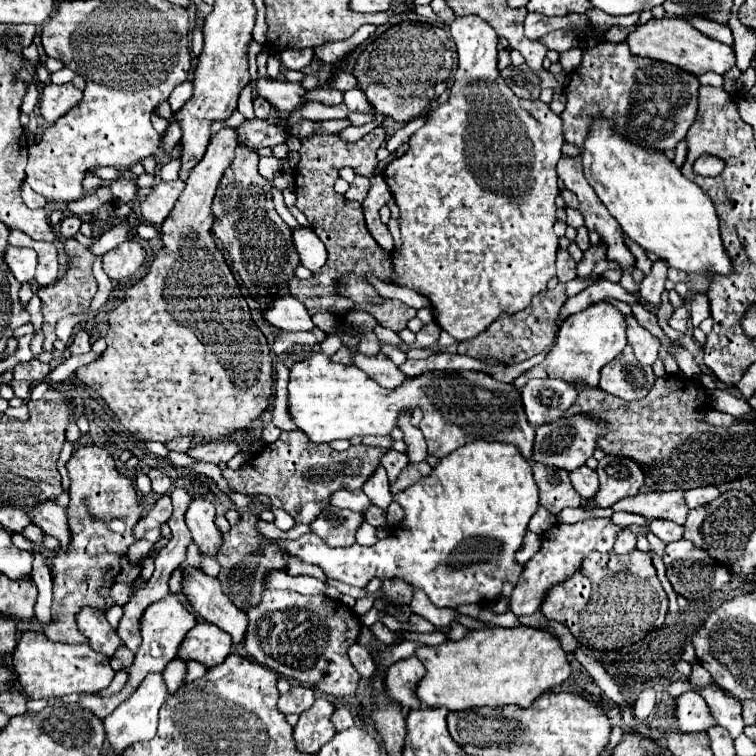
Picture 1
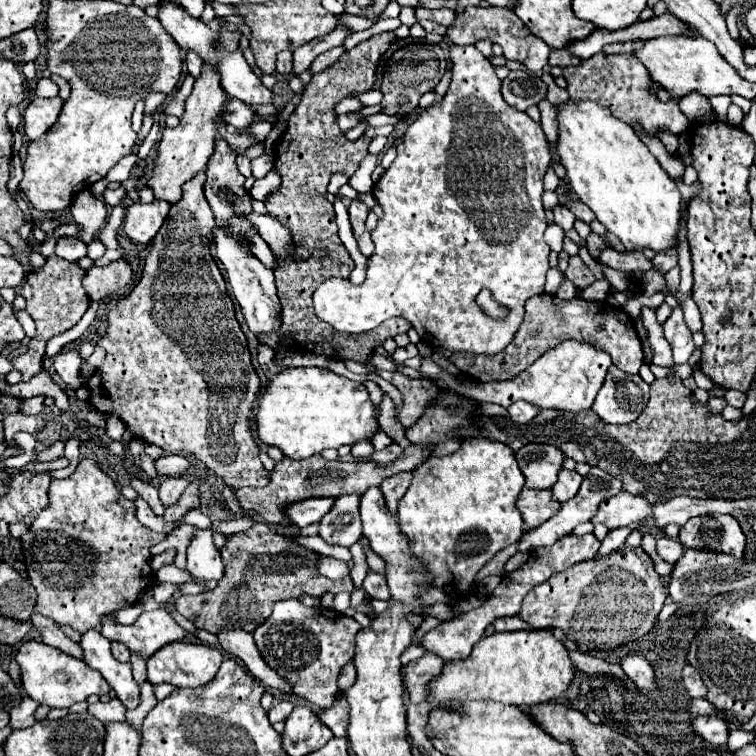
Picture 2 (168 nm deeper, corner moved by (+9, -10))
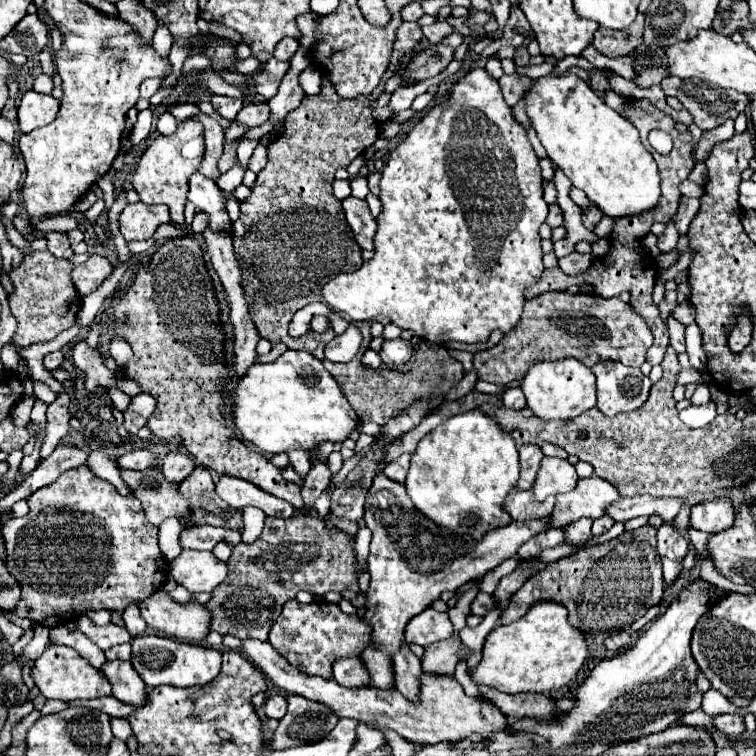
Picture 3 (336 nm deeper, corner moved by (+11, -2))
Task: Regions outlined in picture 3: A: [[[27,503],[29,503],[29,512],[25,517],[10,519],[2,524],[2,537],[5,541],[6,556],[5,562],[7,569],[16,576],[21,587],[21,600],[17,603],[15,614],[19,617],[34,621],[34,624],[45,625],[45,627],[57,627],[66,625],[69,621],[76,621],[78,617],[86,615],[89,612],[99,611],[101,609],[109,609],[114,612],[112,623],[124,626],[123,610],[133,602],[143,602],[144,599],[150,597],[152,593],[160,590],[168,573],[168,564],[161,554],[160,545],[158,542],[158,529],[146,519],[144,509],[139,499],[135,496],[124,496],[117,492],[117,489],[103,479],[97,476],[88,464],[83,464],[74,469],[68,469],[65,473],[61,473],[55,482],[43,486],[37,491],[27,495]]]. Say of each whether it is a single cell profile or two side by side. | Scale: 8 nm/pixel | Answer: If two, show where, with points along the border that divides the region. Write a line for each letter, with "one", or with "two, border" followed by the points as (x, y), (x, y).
A: one

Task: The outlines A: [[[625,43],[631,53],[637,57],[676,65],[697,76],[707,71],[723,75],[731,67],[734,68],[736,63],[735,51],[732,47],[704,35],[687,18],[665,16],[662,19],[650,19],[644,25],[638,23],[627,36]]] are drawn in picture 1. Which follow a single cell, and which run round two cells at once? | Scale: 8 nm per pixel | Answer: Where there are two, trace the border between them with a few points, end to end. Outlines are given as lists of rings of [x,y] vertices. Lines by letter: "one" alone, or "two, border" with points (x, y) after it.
A: one

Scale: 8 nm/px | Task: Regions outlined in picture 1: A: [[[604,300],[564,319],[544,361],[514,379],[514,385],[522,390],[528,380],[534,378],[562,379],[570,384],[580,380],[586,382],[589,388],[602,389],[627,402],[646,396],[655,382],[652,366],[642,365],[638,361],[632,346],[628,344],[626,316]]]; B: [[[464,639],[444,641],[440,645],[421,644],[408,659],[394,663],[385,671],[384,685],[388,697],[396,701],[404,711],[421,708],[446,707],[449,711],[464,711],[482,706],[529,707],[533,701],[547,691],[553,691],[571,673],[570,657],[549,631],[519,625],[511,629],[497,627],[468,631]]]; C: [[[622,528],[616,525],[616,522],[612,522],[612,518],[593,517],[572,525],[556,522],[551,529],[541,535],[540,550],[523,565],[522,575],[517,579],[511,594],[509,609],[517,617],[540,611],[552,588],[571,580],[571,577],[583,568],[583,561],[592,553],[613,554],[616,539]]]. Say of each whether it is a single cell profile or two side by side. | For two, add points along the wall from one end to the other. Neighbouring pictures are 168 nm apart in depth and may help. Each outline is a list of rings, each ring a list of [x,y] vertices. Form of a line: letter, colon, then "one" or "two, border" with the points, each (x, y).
A: two, border (627, 343), (599, 371), (597, 387)
B: two, border (413, 653), (424, 669), (424, 673), (417, 681), (414, 689), (414, 695), (422, 705)
C: one

